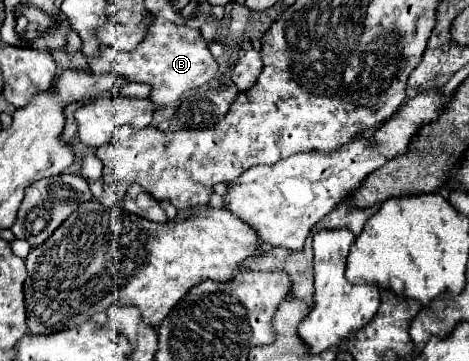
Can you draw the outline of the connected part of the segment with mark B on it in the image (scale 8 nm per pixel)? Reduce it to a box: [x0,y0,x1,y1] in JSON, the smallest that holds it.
[90,17,218,105]

